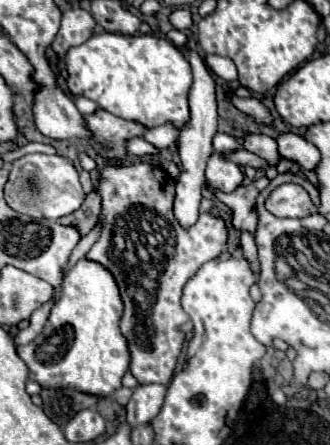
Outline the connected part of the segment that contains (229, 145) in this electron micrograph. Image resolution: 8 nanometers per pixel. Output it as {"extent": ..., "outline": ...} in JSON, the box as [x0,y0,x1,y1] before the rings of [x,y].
{"extent":[213,133,239,151],"outline":[[[217,133],[217,135],[213,137],[213,149],[215,149],[215,151],[233,151],[233,149],[237,149],[237,147],[239,147],[237,141],[235,141],[233,137],[225,135],[225,133]]]}

